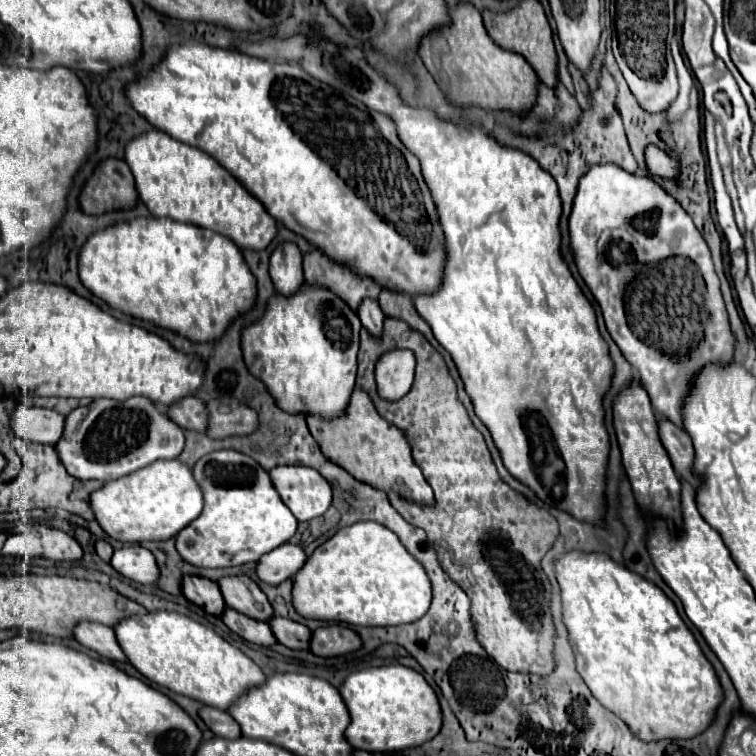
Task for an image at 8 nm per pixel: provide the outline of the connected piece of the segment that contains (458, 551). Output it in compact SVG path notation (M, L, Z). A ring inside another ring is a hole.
M386 317L384 329L380 337L370 335L370 331L360 331L360 351L358 351L358 387L362 387L374 401L376 411L402 429L408 435L412 445L412 457L416 465L422 469L424 479L434 491L432 505L420 505L408 499L390 493L388 499L396 507L396 511L414 527L422 527L428 535L428 541L434 545L442 569L466 591L472 601L470 613L472 621L478 625L478 641L486 649L486 653L504 669L508 671L522 671L522 673L538 673L548 675L554 669L552 659L552 639L554 639L554 625L550 615L550 583L540 569L540 559L552 547L558 537L558 521L552 513L536 503L528 501L522 493L516 493L510 485L506 485L492 461L492 455L484 443L482 433L472 425L466 407L458 401L458 389L448 373L448 367L442 355L424 339L422 333L408 327L406 321ZM390 349L410 349L416 355L416 379L412 389L398 401L386 401L376 393L374 381L374 365L378 357Z

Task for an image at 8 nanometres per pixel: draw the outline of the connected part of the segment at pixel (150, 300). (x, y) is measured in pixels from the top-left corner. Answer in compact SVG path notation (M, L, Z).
M134 217L92 233L80 249L78 275L84 287L92 295L104 299L110 307L132 317L154 321L192 341L220 339L228 323L238 313L248 311L256 299L256 279L236 243L216 231L170 217Z

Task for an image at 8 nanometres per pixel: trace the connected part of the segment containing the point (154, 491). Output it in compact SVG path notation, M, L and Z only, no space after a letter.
M162 459L126 477L108 481L90 495L90 507L102 529L118 541L164 541L176 537L202 513L204 495L186 463L180 459Z

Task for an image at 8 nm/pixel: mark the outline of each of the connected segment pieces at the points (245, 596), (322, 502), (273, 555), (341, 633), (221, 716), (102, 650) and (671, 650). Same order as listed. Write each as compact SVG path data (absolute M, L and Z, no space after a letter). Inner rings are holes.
M234 575L234 577L222 577L218 581L222 597L228 607L236 609L238 613L244 613L252 619L268 621L274 615L272 605L268 603L266 595L260 591L256 581L252 581L246 575Z
M282 465L270 471L274 487L298 521L312 521L332 505L332 487L318 471L302 465Z
M286 543L282 547L276 547L268 555L262 555L262 559L258 561L256 573L262 581L278 585L286 579L292 579L306 563L306 559L308 557L300 545Z
M340 625L318 627L316 631L312 631L310 637L310 651L320 657L344 655L358 647L360 647L360 637L352 629Z
M202 707L198 711L200 719L206 723L206 727L218 735L218 737L226 737L226 739L234 739L234 737L240 737L240 727L238 723L222 709L216 709L216 707Z
M80 621L74 625L74 639L100 653L106 659L114 659L114 661L126 661L122 649L118 647L118 641L114 637L114 631L102 623L90 623L90 621Z
M568 551L568 553L560 553L554 561L554 573L556 573L556 581L560 585L560 599L562 599L562 621L568 629L568 641L572 645L572 651L576 655L576 671L580 673L580 677L584 679L584 683L588 685L588 689L592 691L592 695L606 705L606 709L610 709L612 713L616 713L624 723L630 723L630 731L644 739L644 741L656 741L656 739L690 739L696 737L698 733L702 733L710 721L714 719L714 711L718 707L718 703L722 701L722 687L718 683L718 677L710 665L710 661L702 655L694 635L690 633L690 629L686 627L686 623L682 621L682 617L676 611L676 605L664 595L664 591L660 587L656 587L652 581L648 581L646 577L630 571L628 567L612 561L606 553L586 553L586 551Z

